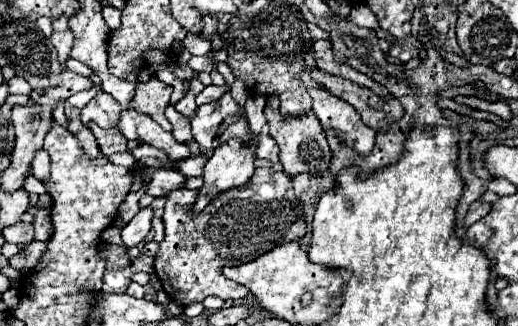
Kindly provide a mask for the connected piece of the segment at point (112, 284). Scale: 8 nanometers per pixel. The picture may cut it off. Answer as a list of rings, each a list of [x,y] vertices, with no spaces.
[[[104,245],[98,251],[98,256],[107,261],[107,269],[103,275],[103,291],[105,293],[125,293],[131,283],[131,275],[137,271],[153,273],[153,259],[141,255],[131,259],[124,247],[119,245]]]

